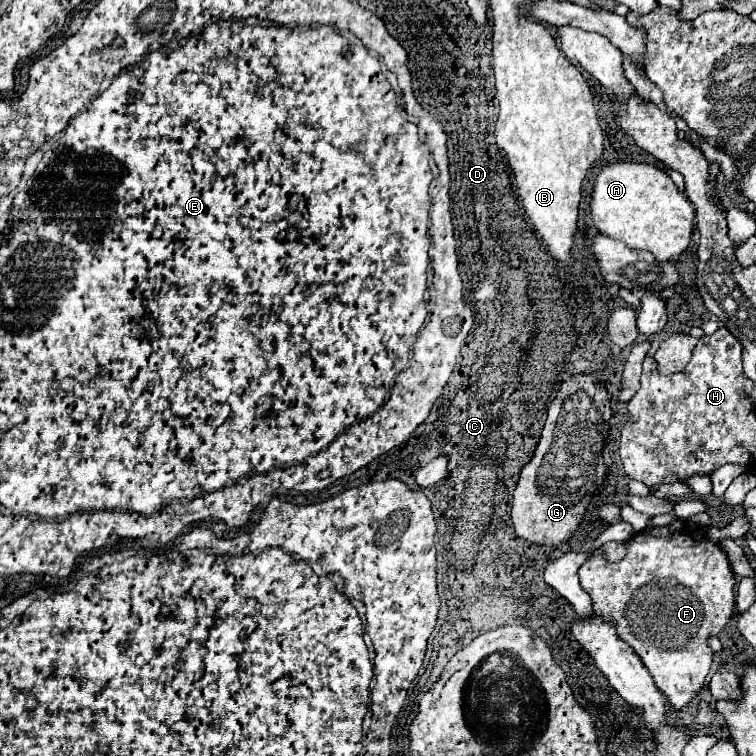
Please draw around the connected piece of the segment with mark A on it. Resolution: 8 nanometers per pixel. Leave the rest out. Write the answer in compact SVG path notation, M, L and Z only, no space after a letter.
M648 163L606 165L594 179L590 215L600 233L632 249L650 251L656 261L678 257L690 245L696 227L696 213L688 197L676 189L666 171Z

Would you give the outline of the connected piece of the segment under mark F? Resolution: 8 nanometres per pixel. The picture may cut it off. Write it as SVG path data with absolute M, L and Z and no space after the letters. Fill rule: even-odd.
M674 519L670 525L650 527L632 535L628 539L628 553L620 563L608 563L600 553L582 565L578 575L582 589L592 599L594 613L616 623L620 639L624 639L642 659L656 687L676 709L686 707L702 687L712 665L708 637L718 635L718 631L722 631L732 615L736 579L730 569L726 551L718 543L710 541L702 527L688 519Z

